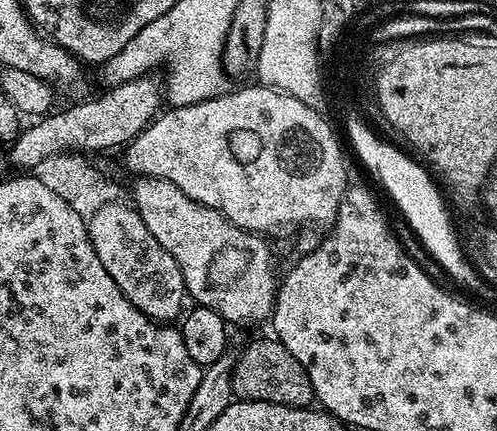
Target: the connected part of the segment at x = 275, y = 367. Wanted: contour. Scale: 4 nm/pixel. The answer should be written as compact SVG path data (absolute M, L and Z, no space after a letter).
M272 336L253 341L245 350L237 353L233 368L233 395L239 401L262 401L304 409L314 404L311 379L305 368L283 347L283 343Z

